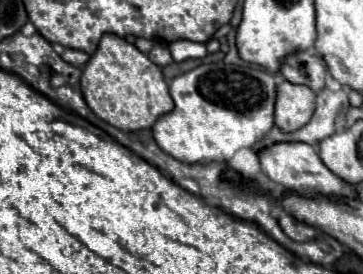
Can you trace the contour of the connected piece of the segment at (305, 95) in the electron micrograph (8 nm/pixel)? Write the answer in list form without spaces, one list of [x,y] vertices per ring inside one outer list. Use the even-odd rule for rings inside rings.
[[[280,83],[276,89],[276,125],[282,131],[294,131],[306,125],[314,113],[314,97],[316,93],[306,85]]]

